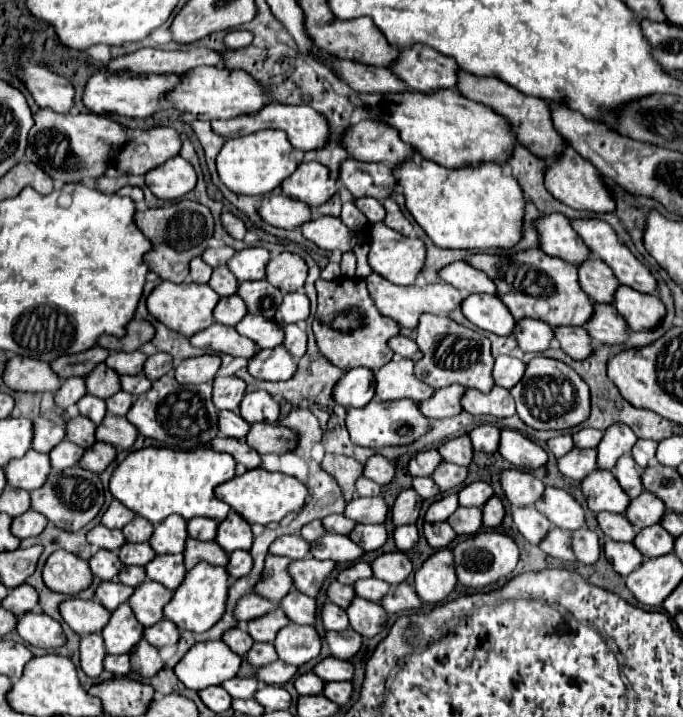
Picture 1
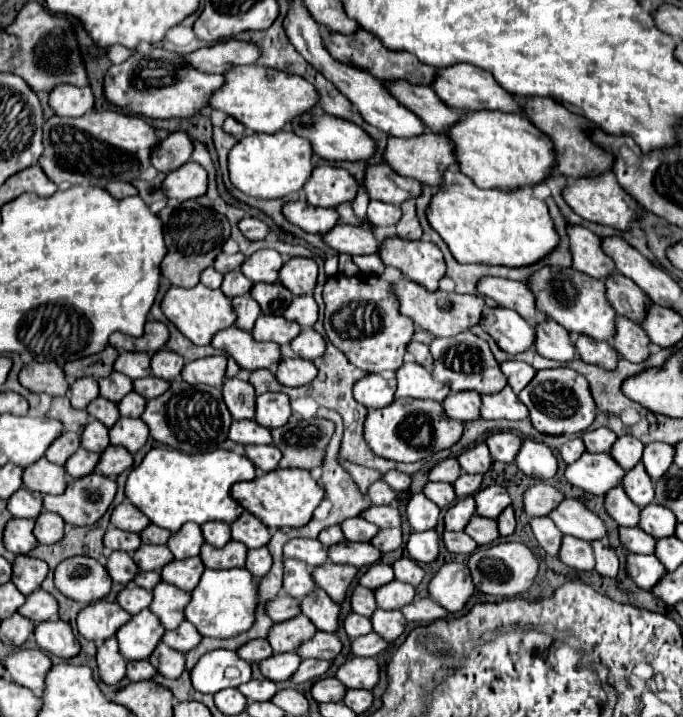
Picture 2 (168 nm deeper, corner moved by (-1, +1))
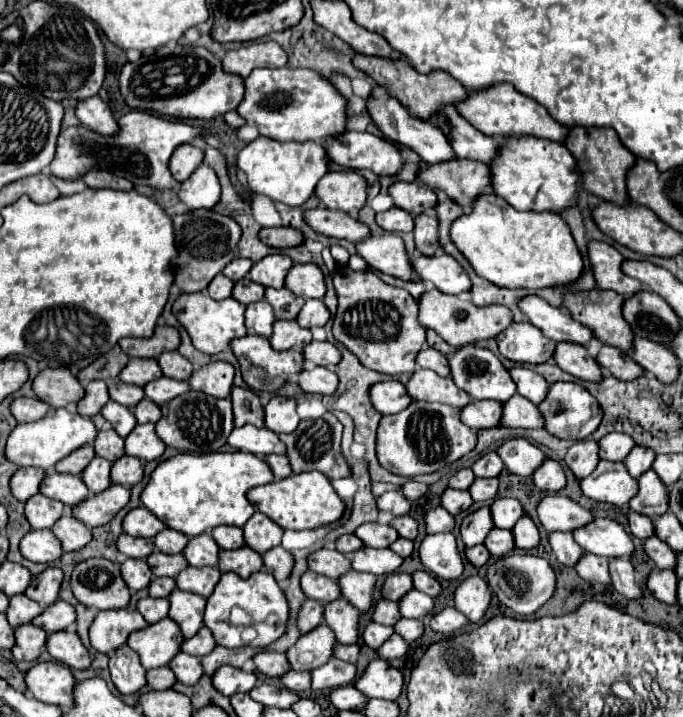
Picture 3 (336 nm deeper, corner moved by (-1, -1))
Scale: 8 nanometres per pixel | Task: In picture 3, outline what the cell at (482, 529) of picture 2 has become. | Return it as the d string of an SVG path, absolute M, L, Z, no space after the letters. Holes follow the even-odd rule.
M494 528L494 530L488 534L484 546L490 548L490 554L492 554L494 558L502 558L502 556L510 554L510 552L516 548L512 532L506 532L506 530L500 530L500 528Z

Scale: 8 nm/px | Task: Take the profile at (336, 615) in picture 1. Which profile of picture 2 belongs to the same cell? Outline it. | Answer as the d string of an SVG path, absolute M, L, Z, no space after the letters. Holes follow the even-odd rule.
M350 612L350 614L344 618L342 626L344 626L344 630L346 630L346 634L348 634L350 638L356 638L356 636L362 636L362 634L372 632L370 618L360 616L360 614L354 614L354 612Z

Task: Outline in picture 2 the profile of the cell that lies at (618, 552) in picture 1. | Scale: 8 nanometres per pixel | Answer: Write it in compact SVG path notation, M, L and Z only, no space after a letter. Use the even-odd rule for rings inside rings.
M626 554L626 572L636 582L638 588L650 590L666 572L656 556L648 554Z

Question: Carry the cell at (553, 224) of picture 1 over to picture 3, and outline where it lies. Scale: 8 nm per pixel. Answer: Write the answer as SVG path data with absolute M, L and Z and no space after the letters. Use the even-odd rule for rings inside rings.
M592 240L588 246L588 256L592 262L594 278L600 288L614 290L614 292L624 294L628 298L642 290L642 282L638 282L622 272L624 258L614 246Z

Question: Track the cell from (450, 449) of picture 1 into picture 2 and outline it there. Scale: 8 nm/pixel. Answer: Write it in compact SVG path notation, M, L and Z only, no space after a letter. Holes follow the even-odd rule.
M476 442L458 456L458 464L468 474L484 474L492 464L492 456L484 442Z

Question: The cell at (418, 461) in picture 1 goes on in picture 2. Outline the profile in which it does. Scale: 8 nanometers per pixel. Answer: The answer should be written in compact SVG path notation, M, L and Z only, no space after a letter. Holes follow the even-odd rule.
M446 458L428 472L428 480L432 482L454 482L458 476L460 476L460 466L456 458Z

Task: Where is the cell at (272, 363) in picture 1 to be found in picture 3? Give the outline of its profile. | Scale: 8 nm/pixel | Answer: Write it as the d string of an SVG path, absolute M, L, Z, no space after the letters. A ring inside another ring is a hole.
M312 368L300 374L300 388L306 394L334 394L338 390L338 376L330 368Z

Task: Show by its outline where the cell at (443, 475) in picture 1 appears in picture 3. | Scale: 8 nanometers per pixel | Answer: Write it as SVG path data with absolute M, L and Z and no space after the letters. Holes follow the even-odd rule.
M476 478L470 486L474 502L492 502L498 492L498 478Z

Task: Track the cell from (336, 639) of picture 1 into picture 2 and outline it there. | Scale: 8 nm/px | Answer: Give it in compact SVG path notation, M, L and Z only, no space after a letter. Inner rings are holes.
M370 632L366 636L360 636L360 638L350 640L350 650L352 650L354 656L376 656L386 646L388 644L376 632Z

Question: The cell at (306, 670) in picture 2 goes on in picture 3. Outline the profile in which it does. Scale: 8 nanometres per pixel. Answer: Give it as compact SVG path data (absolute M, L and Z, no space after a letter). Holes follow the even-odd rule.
M332 658L322 668L316 668L312 672L312 690L334 690L340 686L348 686L356 680L356 676L356 664Z

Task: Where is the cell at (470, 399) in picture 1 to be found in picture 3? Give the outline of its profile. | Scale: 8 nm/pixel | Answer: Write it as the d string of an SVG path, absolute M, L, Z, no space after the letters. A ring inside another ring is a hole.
M514 394L508 402L504 402L502 426L510 428L544 428L544 420L540 410L530 404L530 400Z

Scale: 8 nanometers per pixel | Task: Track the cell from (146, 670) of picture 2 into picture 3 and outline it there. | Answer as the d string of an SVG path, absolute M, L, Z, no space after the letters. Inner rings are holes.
M168 666L148 670L146 678L148 678L148 688L150 690L168 690L176 684L176 676Z

